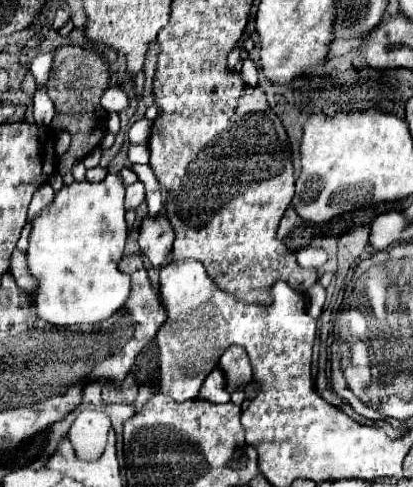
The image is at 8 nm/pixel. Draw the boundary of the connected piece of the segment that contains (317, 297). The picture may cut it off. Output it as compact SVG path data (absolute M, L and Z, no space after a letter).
M314 284L308 292L306 292L306 298L308 298L308 314L312 318L318 318L320 312L322 312L322 306L324 306L324 298L326 298L326 292L320 284Z

